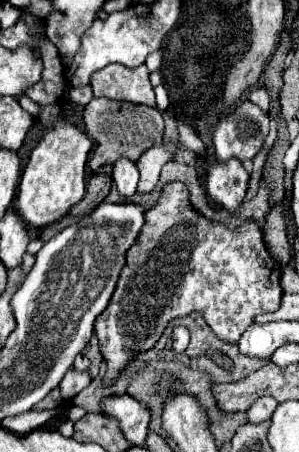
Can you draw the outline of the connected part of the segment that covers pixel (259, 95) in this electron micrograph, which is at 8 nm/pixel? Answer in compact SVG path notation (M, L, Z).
M252 87L252 89L248 89L248 91L244 93L244 97L246 97L248 101L256 103L260 109L264 109L264 111L268 113L270 97L268 97L268 93L266 93L266 89L264 89L264 87Z

